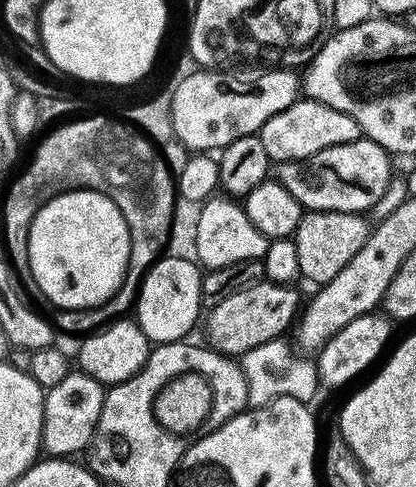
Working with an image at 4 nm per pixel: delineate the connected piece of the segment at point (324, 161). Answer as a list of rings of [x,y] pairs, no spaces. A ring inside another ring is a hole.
[[[359,137],[350,143],[336,144],[334,147],[323,148],[307,161],[286,161],[278,166],[276,179],[306,211],[338,211],[339,213],[363,214],[373,210],[378,200],[389,187],[394,176],[391,156],[380,144],[365,137]]]

